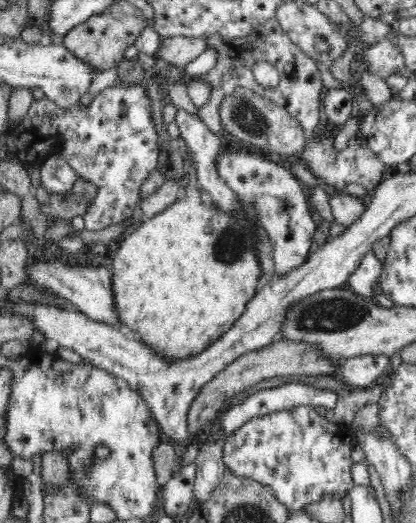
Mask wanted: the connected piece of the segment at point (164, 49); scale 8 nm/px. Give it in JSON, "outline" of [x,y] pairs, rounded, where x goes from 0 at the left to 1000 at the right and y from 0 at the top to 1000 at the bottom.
{"outline":[[[401,71],[389,73],[377,107],[421,130],[438,130],[500,94],[490,71]]]}

